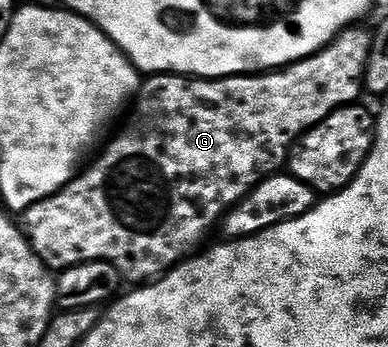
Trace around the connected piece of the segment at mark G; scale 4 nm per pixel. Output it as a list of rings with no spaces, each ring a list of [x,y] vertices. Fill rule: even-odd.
[[[353,25],[347,27],[333,43],[326,45],[318,53],[297,63],[291,63],[289,67],[282,67],[267,73],[230,75],[226,79],[201,79],[187,75],[156,73],[145,78],[138,92],[138,98],[131,108],[132,116],[129,117],[124,132],[101,153],[100,160],[89,171],[81,170],[76,178],[67,183],[58,194],[46,197],[23,211],[22,230],[24,236],[28,238],[28,244],[32,246],[36,256],[56,273],[65,271],[66,268],[74,265],[102,261],[111,265],[123,278],[125,275],[132,285],[140,285],[171,271],[185,259],[197,254],[196,246],[207,237],[208,230],[215,223],[217,226],[223,220],[228,208],[235,207],[237,203],[242,202],[259,185],[262,177],[277,174],[287,164],[292,145],[301,135],[304,135],[312,127],[318,126],[323,119],[330,117],[330,113],[334,113],[339,107],[355,104],[359,100],[356,98],[362,95],[364,70],[368,64],[371,48],[372,31],[369,28],[364,28],[364,25]]]

